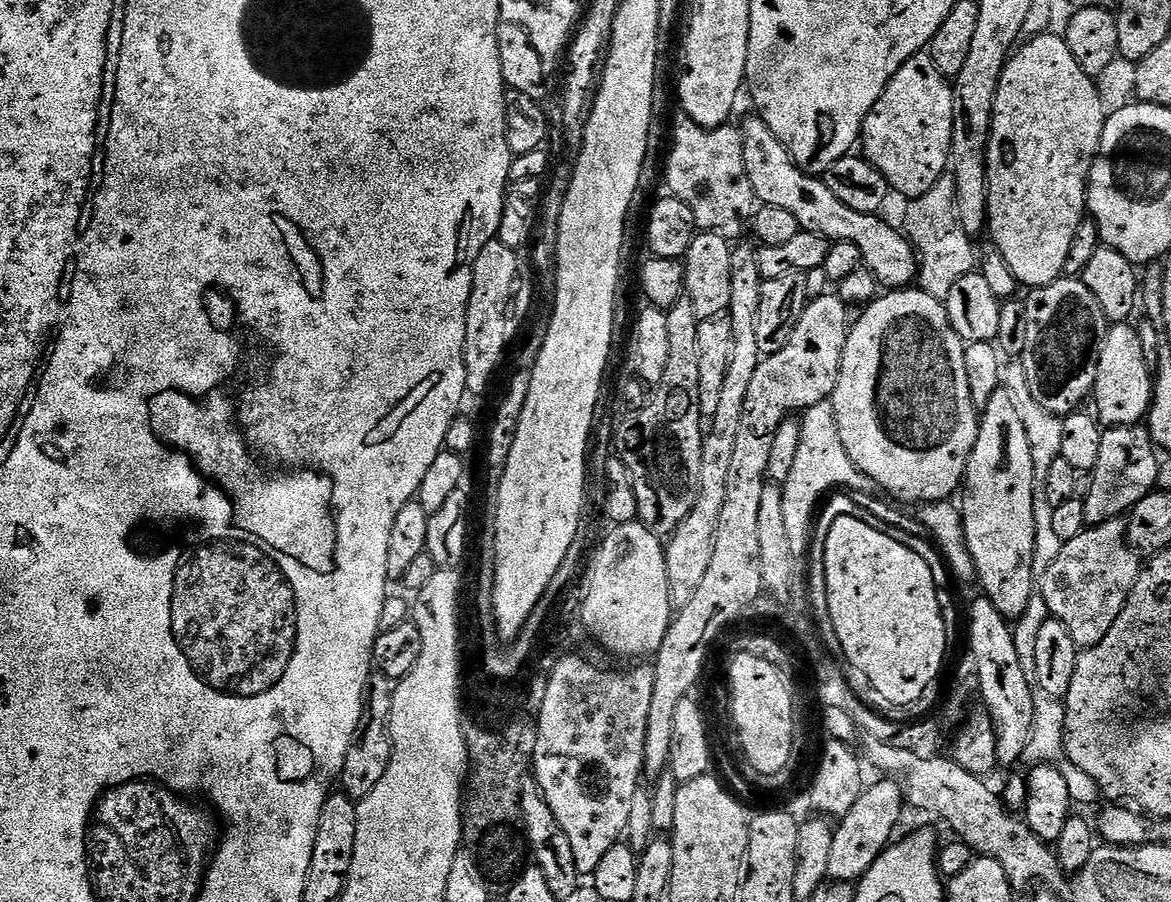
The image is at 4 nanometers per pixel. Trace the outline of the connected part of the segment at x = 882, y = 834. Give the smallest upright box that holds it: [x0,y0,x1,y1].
[829,796,904,882]

